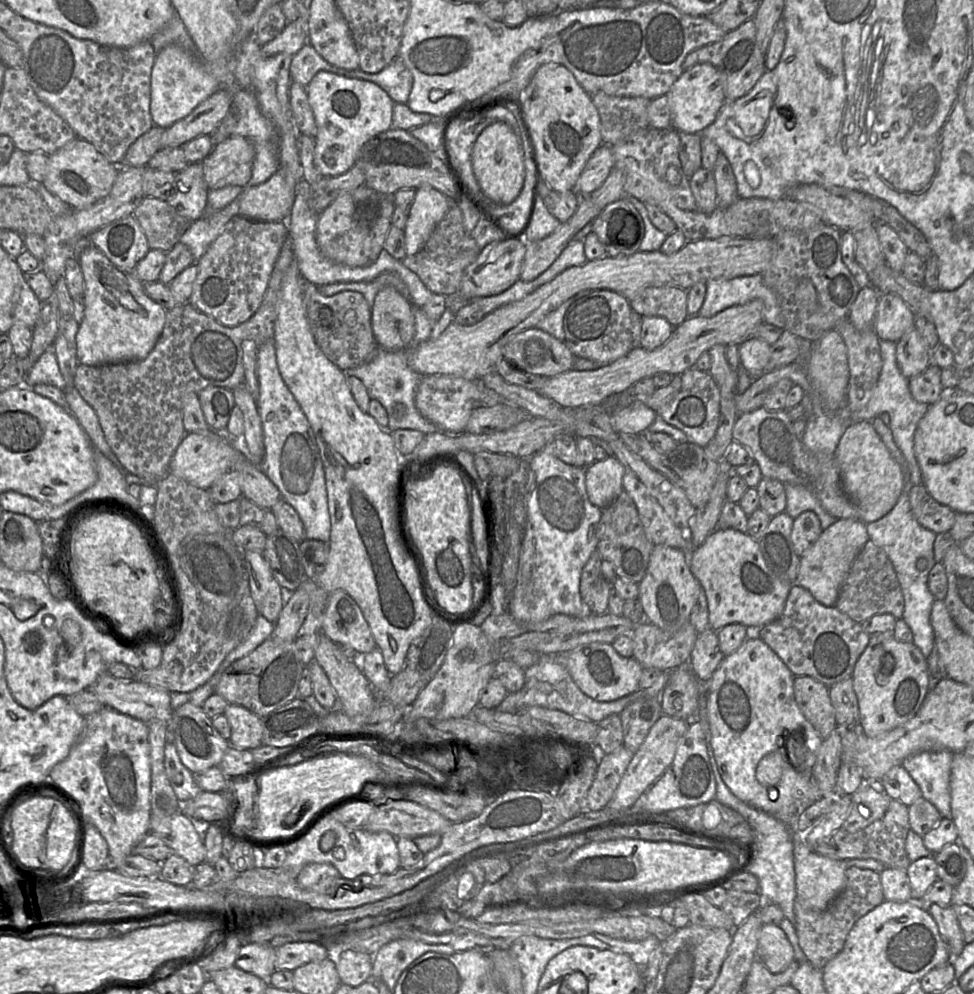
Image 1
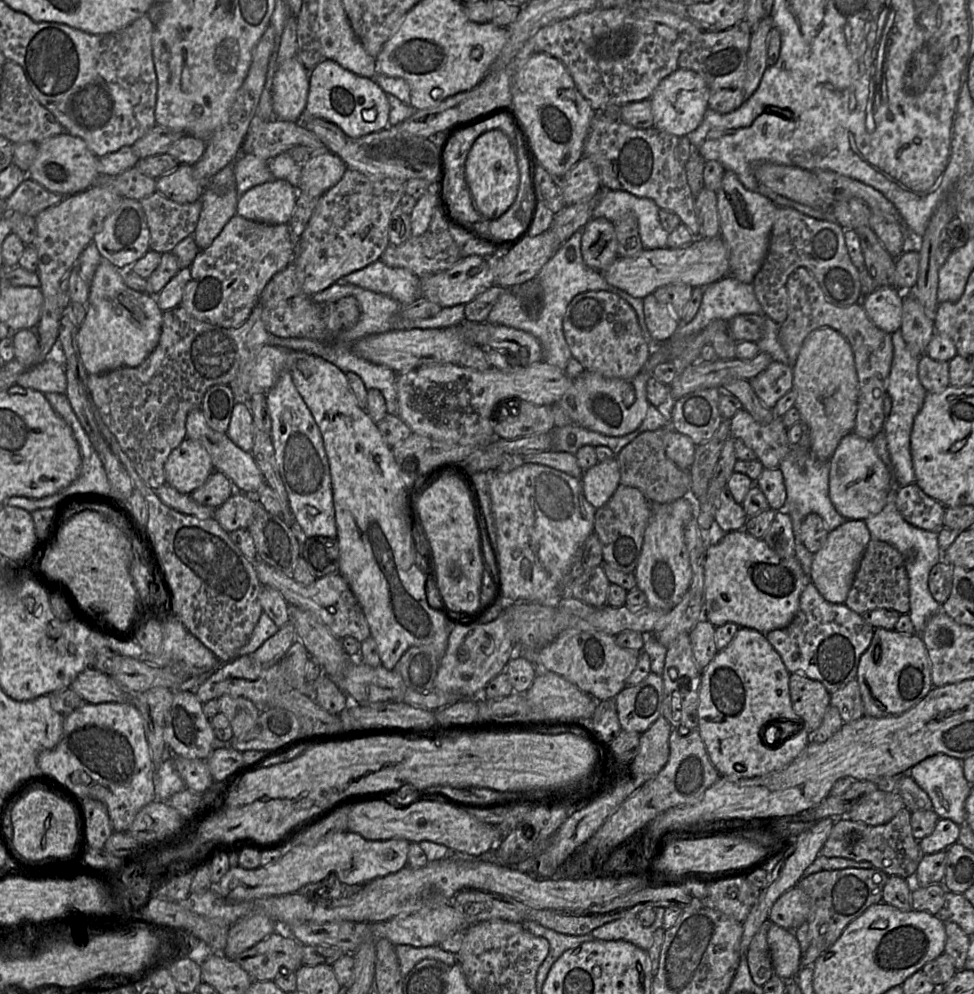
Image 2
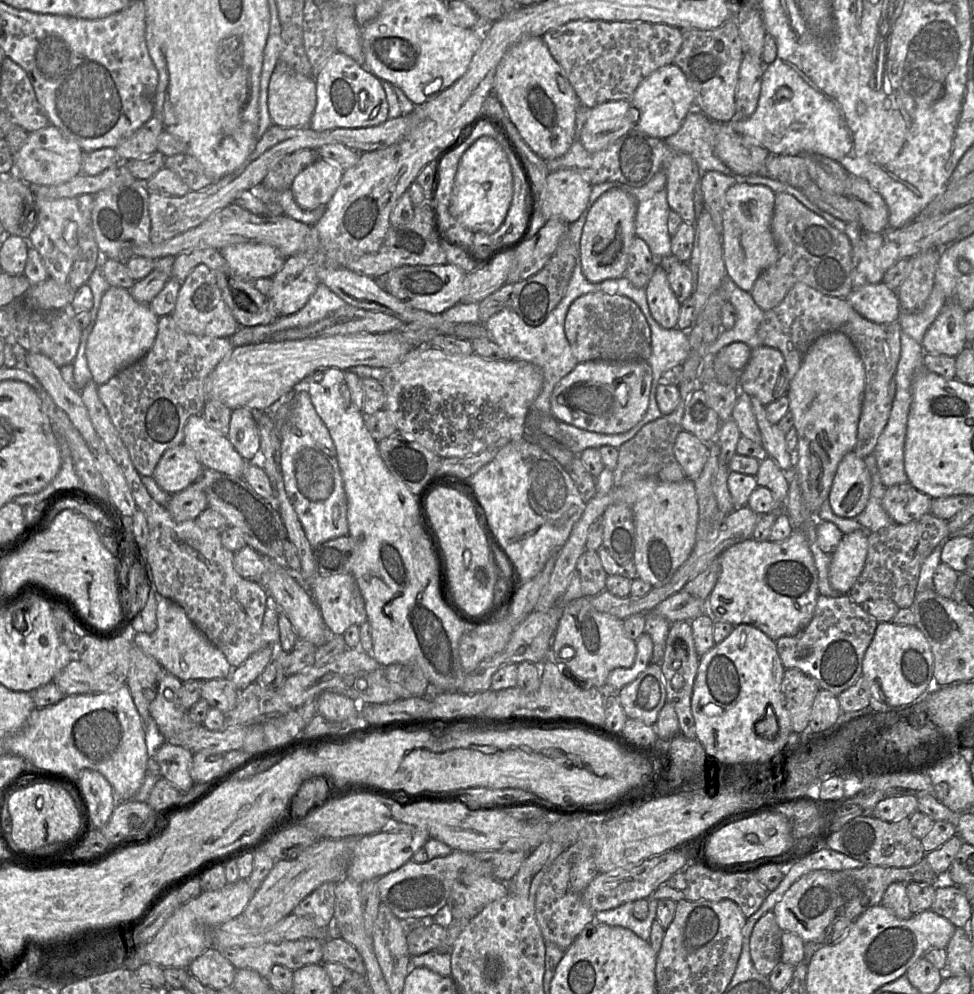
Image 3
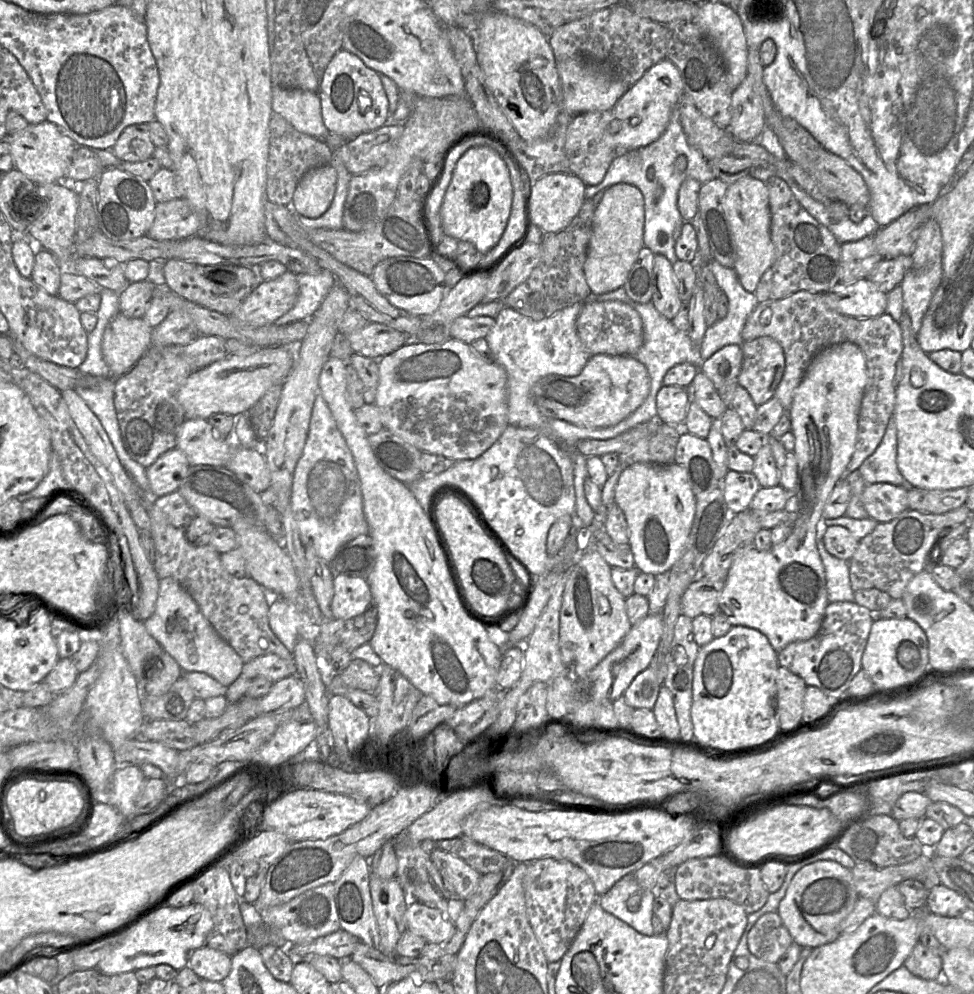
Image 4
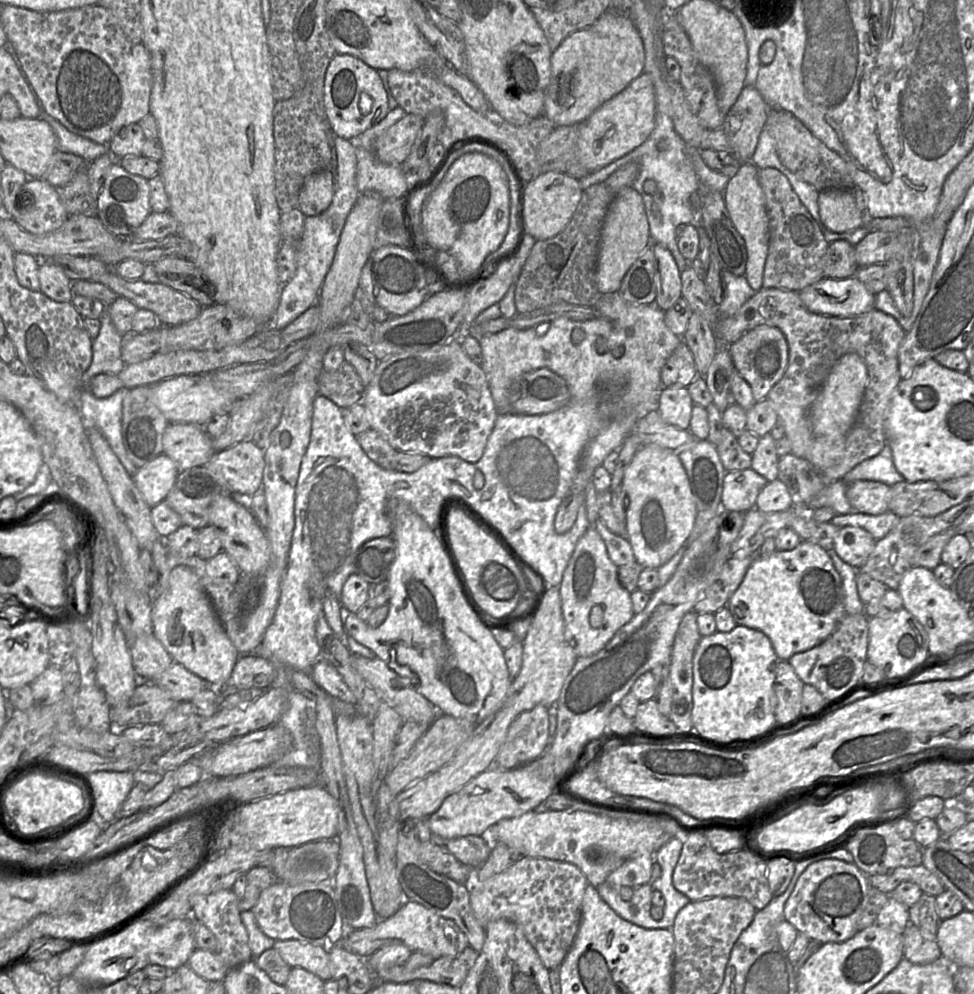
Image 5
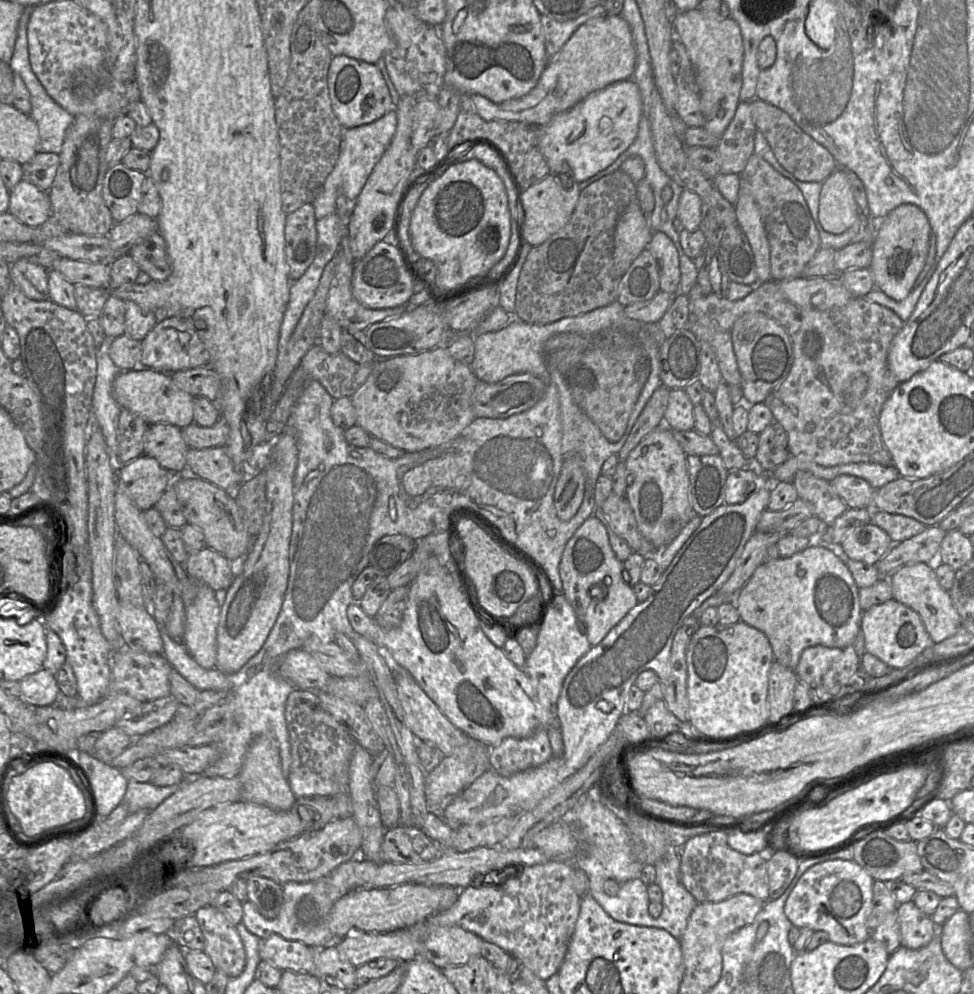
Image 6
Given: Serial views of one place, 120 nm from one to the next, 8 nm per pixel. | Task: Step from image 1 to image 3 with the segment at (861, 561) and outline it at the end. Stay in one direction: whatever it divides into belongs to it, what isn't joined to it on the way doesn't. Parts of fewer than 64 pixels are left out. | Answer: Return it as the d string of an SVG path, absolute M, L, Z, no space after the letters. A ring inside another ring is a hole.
M931 513L907 524L892 524L876 532L868 532L868 549L864 567L848 592L849 598L861 605L867 600L890 600L899 608L910 608L916 594L919 571L923 561L949 537L948 521Z

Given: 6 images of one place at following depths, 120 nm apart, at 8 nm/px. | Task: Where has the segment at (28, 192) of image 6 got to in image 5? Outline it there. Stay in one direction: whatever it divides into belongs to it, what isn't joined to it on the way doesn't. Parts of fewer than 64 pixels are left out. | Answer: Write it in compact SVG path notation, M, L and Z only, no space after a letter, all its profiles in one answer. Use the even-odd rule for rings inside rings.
M28 178L23 184L24 191L31 192L27 202L16 202L13 219L33 234L44 234L61 227L68 217L57 189L44 178Z

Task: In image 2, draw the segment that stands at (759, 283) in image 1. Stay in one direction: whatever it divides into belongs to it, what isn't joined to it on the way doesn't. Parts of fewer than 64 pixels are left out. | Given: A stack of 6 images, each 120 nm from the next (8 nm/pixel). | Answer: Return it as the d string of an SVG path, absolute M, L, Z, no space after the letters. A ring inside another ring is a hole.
M726 276L704 288L695 317L689 323L680 324L674 339L688 339L715 319L729 321L739 314L767 316L755 296L752 284Z

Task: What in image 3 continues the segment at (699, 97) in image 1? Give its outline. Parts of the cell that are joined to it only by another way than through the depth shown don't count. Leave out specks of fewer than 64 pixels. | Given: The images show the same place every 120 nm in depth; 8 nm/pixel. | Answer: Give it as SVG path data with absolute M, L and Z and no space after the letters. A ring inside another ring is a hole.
M673 63L654 70L638 85L631 99L626 100L631 102L640 115L635 129L659 139L675 134L687 114L695 108L694 92L684 73Z

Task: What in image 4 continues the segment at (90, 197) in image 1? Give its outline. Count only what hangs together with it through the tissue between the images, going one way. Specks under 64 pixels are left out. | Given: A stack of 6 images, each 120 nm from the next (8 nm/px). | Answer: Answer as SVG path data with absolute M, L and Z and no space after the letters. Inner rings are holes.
M45 120L38 124L28 124L19 132L8 135L7 140L14 166L36 185L56 183L66 177L77 147L75 141L56 124Z

